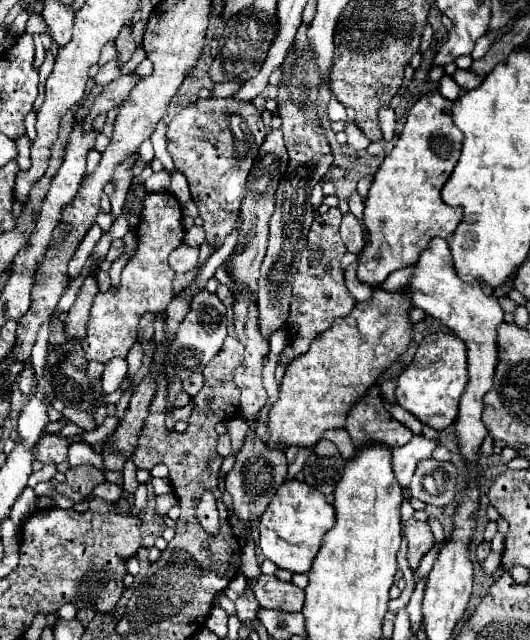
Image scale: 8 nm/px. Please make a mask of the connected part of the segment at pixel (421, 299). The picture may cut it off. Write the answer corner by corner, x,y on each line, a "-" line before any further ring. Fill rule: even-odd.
433,238
429,246
421,252
419,260
413,266
413,276
405,288
413,306
421,308
425,314
431,314
441,324
449,326
465,344
467,344
467,368
469,382
461,396
459,416
457,416
457,438
461,444
463,456
473,464
477,460
477,450
487,436
487,428
481,420
483,412
483,394
493,386
493,372
497,366
497,326
503,320
503,310
498,299
505,295
514,278
495,291
495,295
485,296
477,284
465,284
457,272
453,272
453,256
449,256
449,244
443,238

